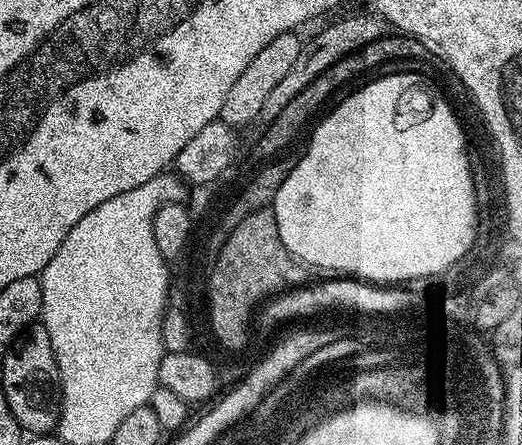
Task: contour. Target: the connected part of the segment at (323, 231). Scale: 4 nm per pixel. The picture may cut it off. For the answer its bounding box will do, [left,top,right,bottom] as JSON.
[274,73,468,283]

